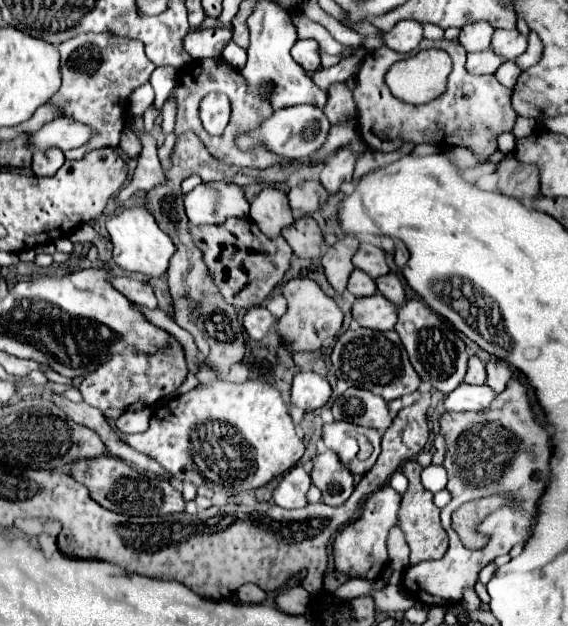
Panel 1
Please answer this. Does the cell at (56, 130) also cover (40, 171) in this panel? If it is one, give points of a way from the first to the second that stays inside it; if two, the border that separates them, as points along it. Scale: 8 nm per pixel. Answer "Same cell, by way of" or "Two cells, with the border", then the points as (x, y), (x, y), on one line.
Two cells, with the border (34, 152), (37, 152), (38, 150), (45, 150), (49, 147), (55, 146), (61, 149), (61, 151), (67, 153)

